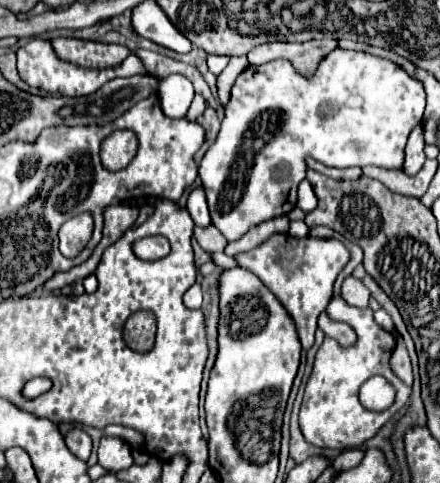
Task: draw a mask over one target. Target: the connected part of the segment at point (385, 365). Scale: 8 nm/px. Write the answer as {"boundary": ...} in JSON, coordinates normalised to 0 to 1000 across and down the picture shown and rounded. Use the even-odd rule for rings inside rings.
{"boundary":[[[757,617],[752,629],[743,634],[743,650],[757,663],[798,671],[811,687],[811,708],[802,716],[780,720],[761,704],[739,700],[739,708],[730,712],[730,720],[716,737],[716,758],[711,758],[707,783],[693,799],[680,853],[680,880],[693,911],[714,923],[730,919],[730,928],[766,928],[766,932],[816,928],[834,911],[843,911],[884,874],[884,865],[893,857],[902,857],[920,841],[920,832],[934,816],[934,803],[920,799],[893,774],[893,766],[884,758],[884,741],[898,725],[898,700],[889,687],[870,683],[848,663],[843,638],[802,638],[802,634],[789,634],[780,625],[780,617]],[[852,774],[866,774],[866,778],[852,778]],[[870,778],[902,803],[902,828],[898,828],[898,803]]]}

